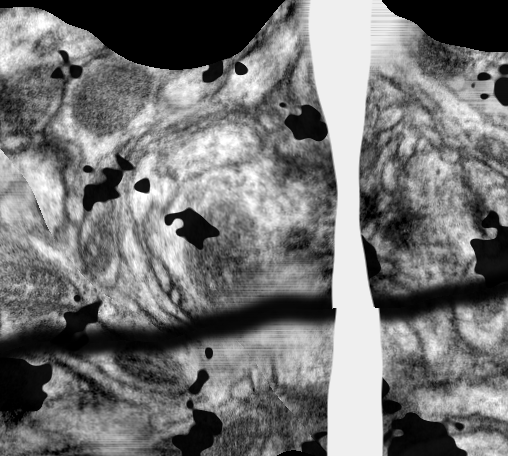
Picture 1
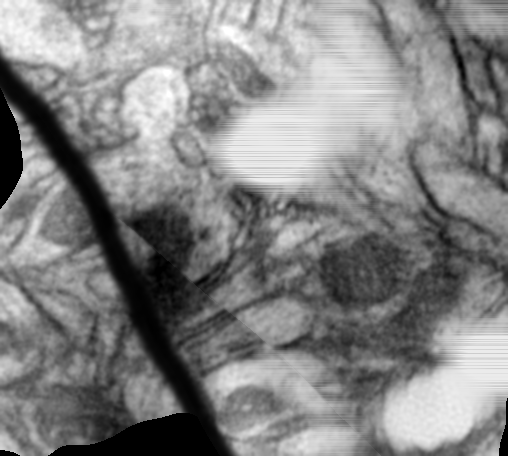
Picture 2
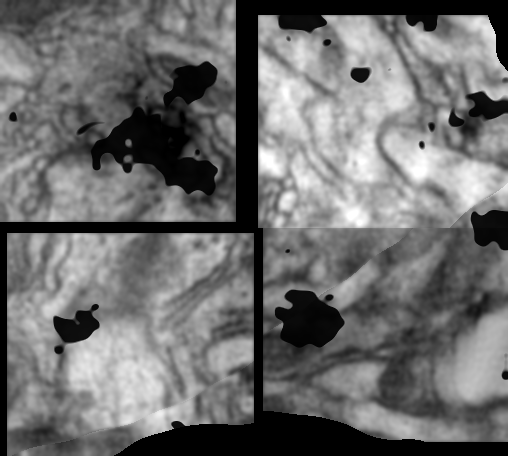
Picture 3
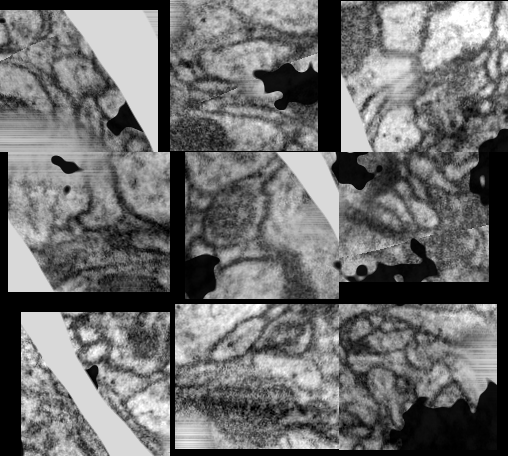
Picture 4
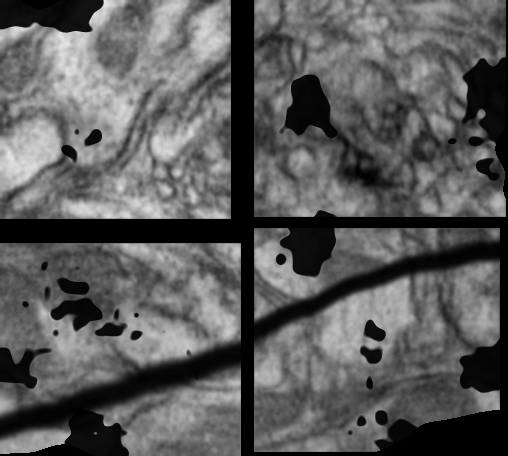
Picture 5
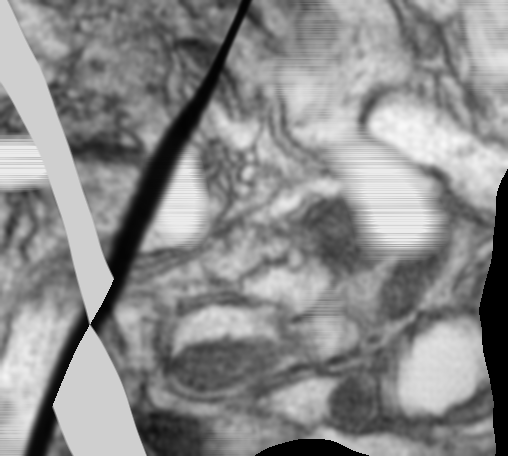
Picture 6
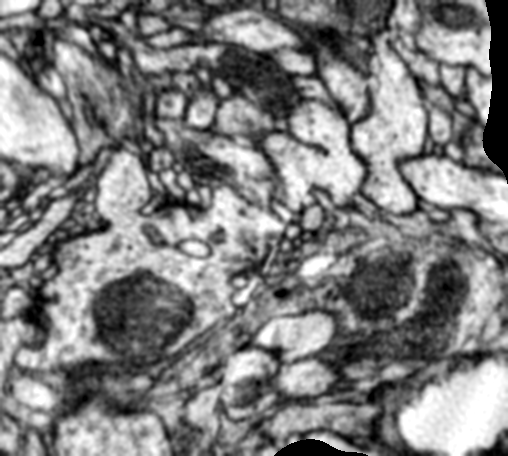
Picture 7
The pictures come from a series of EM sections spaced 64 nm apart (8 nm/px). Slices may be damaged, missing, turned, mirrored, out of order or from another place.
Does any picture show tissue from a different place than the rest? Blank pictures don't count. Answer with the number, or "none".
none

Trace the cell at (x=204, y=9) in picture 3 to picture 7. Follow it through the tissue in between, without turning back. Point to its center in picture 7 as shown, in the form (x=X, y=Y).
(x=200, y=114)

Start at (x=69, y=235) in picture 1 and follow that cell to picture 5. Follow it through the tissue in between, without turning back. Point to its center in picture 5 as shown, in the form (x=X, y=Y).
(x=34, y=196)

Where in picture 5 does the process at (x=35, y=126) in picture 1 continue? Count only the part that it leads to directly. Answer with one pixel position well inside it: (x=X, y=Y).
(x=17, y=77)

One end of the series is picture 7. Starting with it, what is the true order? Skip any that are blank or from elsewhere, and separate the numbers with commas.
7, 2, 3, 6, 5, 4, 1

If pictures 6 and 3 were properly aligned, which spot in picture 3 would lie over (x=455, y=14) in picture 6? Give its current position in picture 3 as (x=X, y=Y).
(x=453, y=57)

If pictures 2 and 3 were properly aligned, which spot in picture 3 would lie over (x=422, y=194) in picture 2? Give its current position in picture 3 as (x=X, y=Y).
(x=396, y=175)

